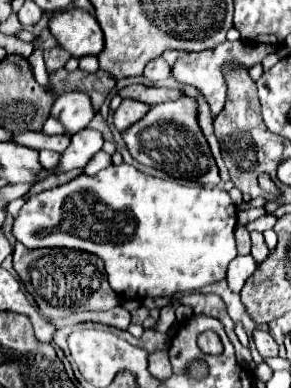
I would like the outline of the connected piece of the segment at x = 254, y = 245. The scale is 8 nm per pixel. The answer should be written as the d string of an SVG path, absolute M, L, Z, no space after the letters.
M253 231L250 233L251 237L251 255L257 264L263 262L269 255L269 249L265 243L262 233Z

